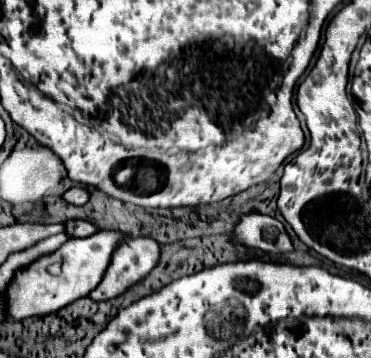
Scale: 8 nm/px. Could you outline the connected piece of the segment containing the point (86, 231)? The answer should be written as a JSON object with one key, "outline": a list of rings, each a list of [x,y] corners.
{"outline":[[[68,220],[64,222],[64,232],[72,238],[88,238],[96,232],[96,226],[86,220]]]}

